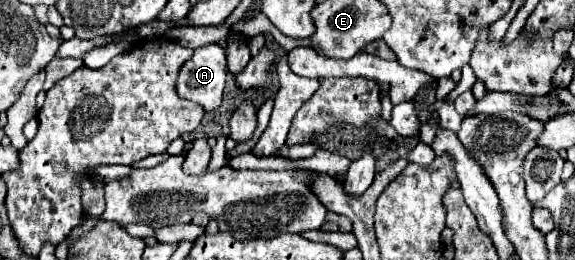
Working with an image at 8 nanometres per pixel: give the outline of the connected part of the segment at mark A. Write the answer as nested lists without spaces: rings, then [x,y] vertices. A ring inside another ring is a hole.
[[[217,44],[201,46],[181,66],[177,78],[177,94],[203,106],[205,112],[213,112],[221,106],[225,88],[225,50]]]

